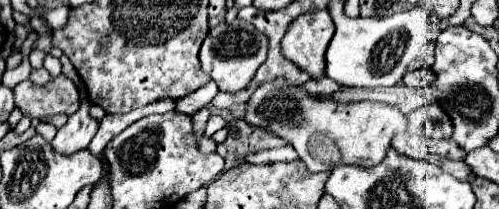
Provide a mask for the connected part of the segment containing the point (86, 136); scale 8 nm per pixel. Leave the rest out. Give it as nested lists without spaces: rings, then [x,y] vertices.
[[[83,100],[79,110],[73,116],[69,116],[67,124],[57,130],[57,136],[53,138],[51,146],[55,146],[59,154],[75,154],[81,148],[87,148],[93,140],[99,122],[89,116],[89,106],[91,102]]]

